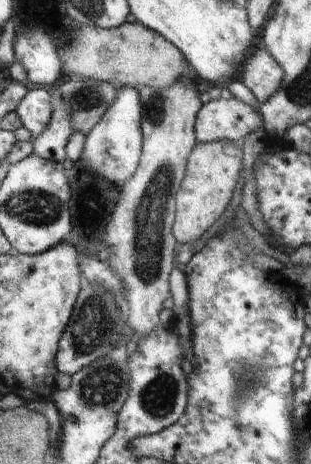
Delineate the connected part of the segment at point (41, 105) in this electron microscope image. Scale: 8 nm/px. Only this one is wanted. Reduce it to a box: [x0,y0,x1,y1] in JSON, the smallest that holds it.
[16,87,53,140]

